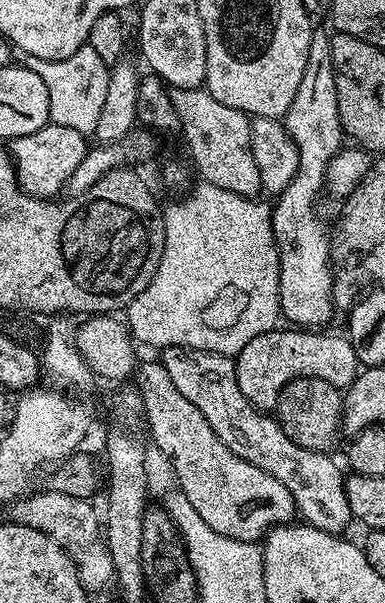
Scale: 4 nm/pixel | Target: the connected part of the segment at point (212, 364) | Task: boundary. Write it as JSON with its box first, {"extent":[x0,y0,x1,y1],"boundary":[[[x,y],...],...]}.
{"extent":[160,348,352,534],"boundary":[[[164,348],[161,349],[160,356],[160,363],[172,378],[173,385],[204,414],[208,425],[215,431],[216,438],[220,438],[225,446],[245,462],[278,478],[291,491],[297,515],[309,527],[335,534],[345,533],[345,528],[352,524],[346,476],[338,469],[333,455],[330,452],[313,452],[304,446],[296,446],[296,442],[292,442],[292,438],[284,434],[273,415],[248,402],[248,398],[240,394],[235,361],[231,357],[195,348]]]}

